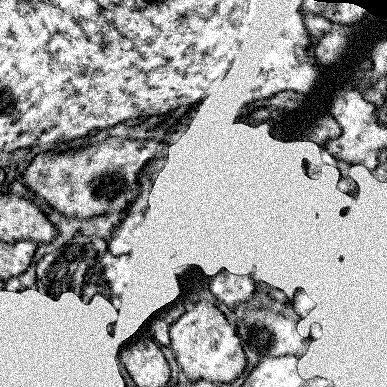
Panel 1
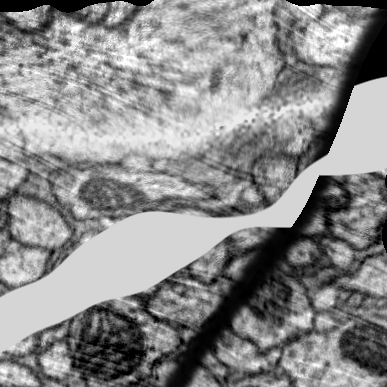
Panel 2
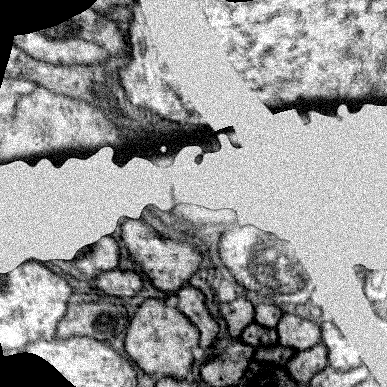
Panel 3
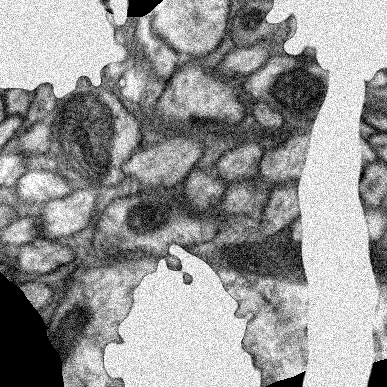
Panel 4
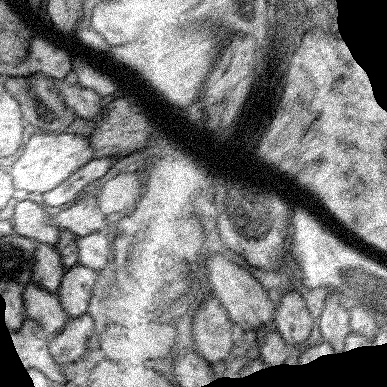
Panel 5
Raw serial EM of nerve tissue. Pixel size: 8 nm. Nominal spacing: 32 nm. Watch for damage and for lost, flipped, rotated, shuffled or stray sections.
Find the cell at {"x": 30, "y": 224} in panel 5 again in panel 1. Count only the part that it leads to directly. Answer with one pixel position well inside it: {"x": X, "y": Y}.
{"x": 145, "y": 363}

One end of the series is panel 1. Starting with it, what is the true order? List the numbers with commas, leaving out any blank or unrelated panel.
1, 3, 4, 2, 5

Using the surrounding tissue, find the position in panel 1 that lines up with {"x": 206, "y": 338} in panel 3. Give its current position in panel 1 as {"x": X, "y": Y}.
{"x": 162, "y": 339}

